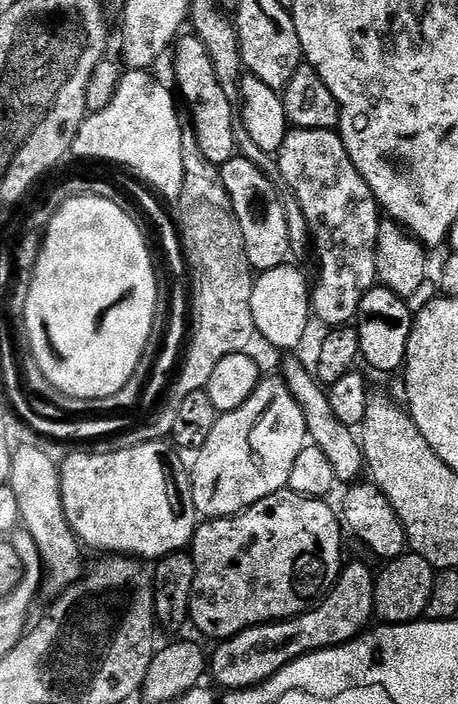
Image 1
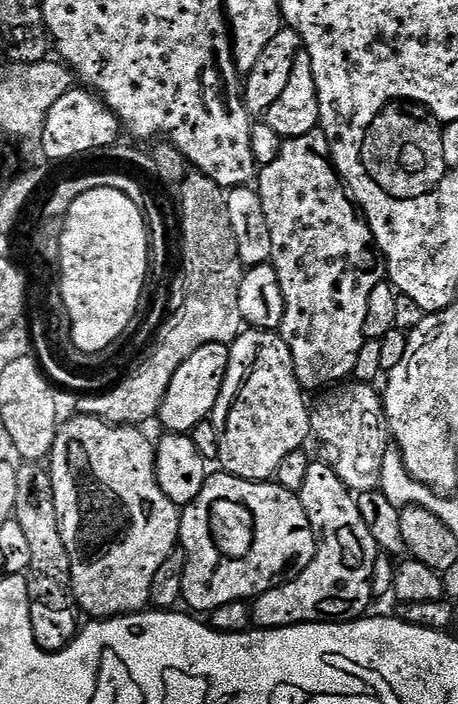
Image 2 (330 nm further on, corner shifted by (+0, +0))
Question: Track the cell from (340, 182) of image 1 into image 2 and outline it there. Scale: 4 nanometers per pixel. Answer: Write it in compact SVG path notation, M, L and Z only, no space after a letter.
M317 130L285 139L282 150L278 150L278 158L274 158L274 162L263 165L259 169L258 191L262 200L262 214L266 214L266 230L270 234L270 263L272 269L278 274L278 286L282 288L282 298L284 299L284 317L280 323L278 334L284 339L290 350L290 358L294 362L298 382L305 390L311 390L311 388L324 390L329 386L347 381L352 376L354 362L358 362L358 350L362 350L365 342L366 302L370 302L370 290L374 290L374 286L378 286L382 282L382 257L376 251L376 242L372 238L371 230L368 229L367 219L361 215L351 195L346 191L340 173L332 167L326 134Z

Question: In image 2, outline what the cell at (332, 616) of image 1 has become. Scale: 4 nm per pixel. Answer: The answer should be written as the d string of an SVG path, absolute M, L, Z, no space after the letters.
M327 462L309 463L306 480L302 482L302 490L298 493L302 506L306 510L306 518L310 518L312 533L316 535L316 553L306 566L306 570L295 573L283 584L264 592L251 601L252 624L261 628L289 628L295 624L323 624L325 622L347 622L359 620L369 611L368 603L374 600L372 595L372 575L376 565L378 547L370 530L362 520L362 514L356 505L356 496L338 478L332 465Z

